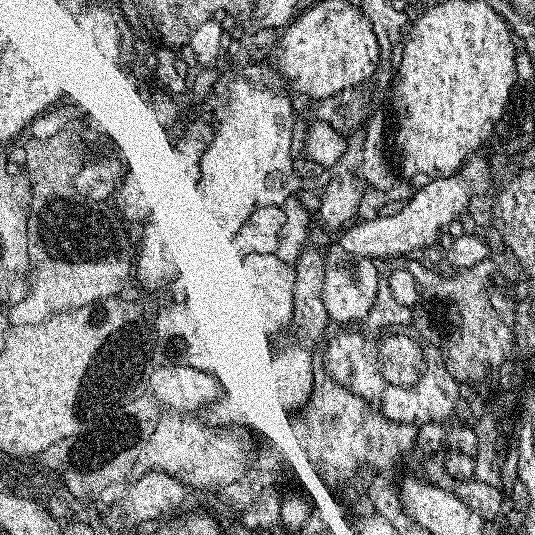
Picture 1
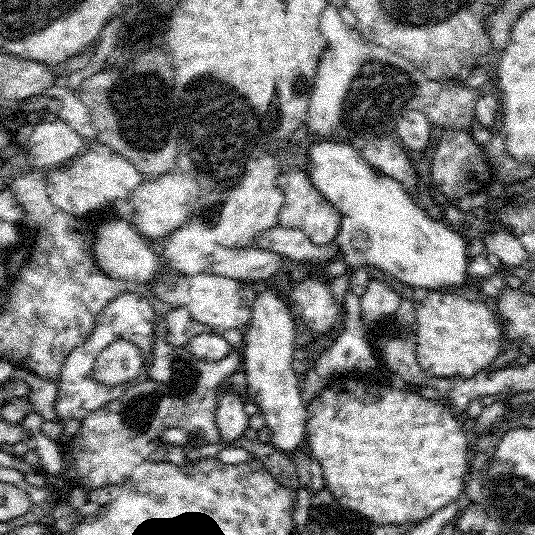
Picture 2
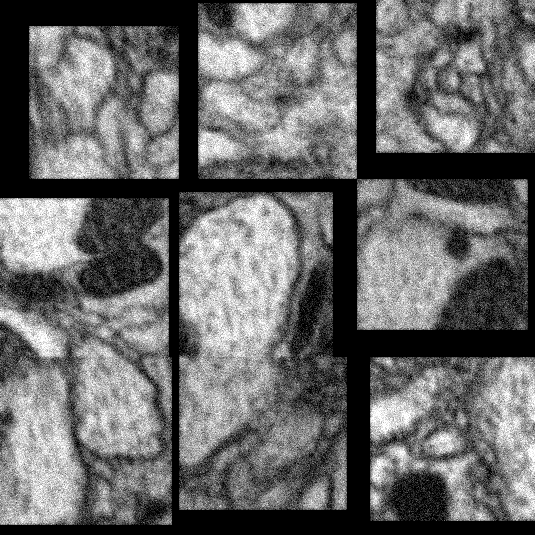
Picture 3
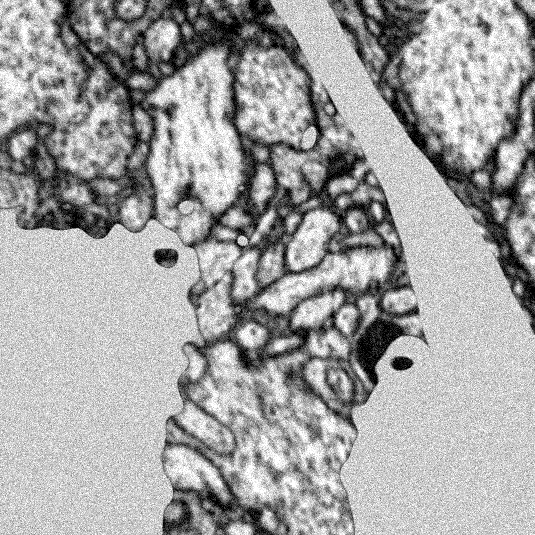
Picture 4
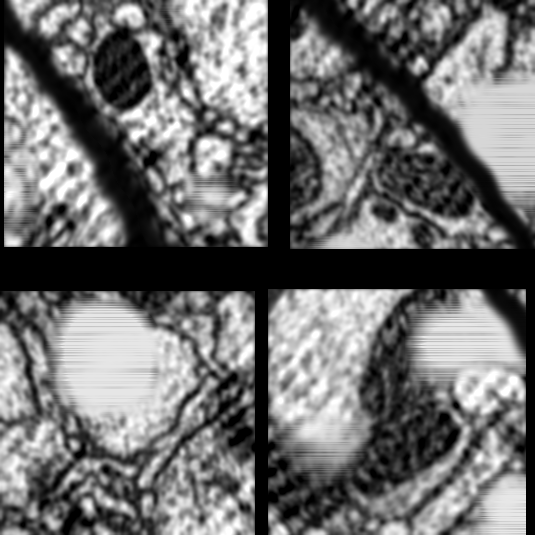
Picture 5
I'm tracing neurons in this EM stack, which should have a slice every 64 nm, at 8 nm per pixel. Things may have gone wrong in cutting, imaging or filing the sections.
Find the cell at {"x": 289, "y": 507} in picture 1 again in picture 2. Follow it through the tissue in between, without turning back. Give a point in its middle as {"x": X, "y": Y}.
{"x": 7, "y": 235}

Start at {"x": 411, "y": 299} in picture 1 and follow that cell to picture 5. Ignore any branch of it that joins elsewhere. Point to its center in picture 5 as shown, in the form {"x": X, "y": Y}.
{"x": 80, "y": 33}

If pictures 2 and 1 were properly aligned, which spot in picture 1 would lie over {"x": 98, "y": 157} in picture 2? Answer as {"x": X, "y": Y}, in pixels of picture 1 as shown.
{"x": 162, "y": 455}

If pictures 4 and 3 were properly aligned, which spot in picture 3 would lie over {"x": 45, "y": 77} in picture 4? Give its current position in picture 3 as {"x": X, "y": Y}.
{"x": 252, "y": 390}

